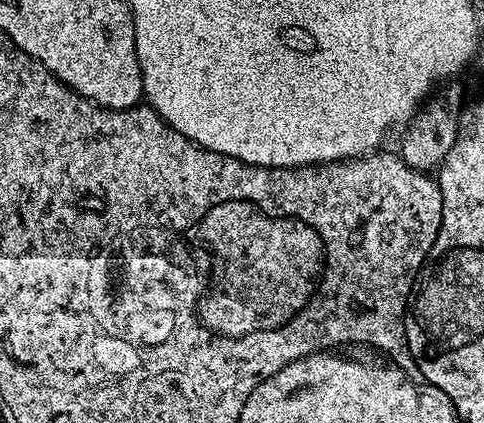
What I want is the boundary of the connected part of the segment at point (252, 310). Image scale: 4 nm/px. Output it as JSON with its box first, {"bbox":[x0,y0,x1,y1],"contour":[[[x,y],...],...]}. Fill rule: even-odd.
{"bbox":[201,203,325,339],"contour":[[[225,203],[225,207],[216,205],[216,209],[205,219],[205,239],[221,251],[221,259],[225,259],[225,279],[221,279],[221,287],[217,287],[217,291],[205,299],[205,307],[201,307],[205,323],[217,327],[217,335],[230,335],[233,339],[282,327],[308,305],[309,298],[318,290],[325,270],[325,242],[311,225],[298,219],[293,223],[285,223],[285,219],[265,219],[265,215],[257,215],[253,207],[245,207],[245,203]]]}

